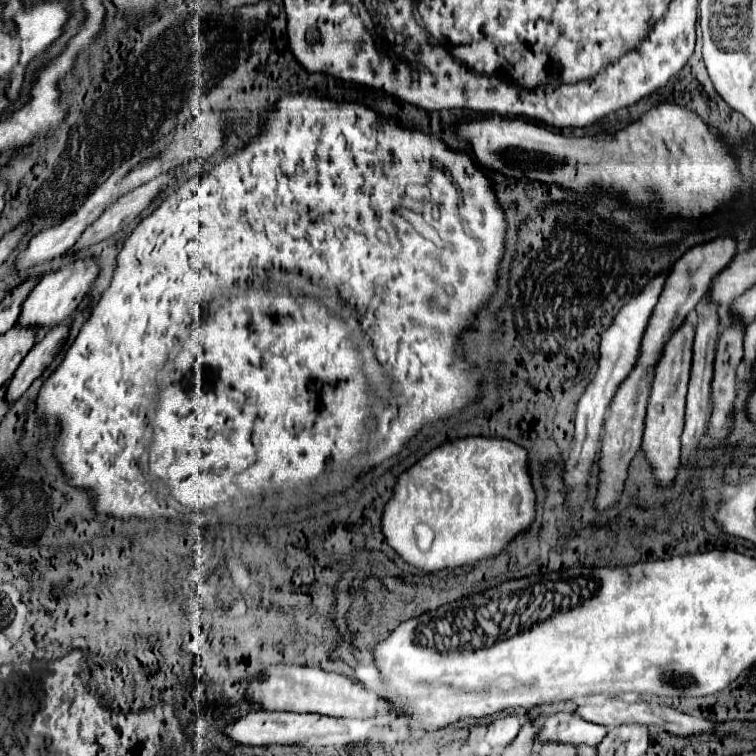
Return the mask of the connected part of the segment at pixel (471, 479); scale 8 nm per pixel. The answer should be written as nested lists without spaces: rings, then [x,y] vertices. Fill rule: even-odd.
[[[467,437],[467,439],[457,439],[437,447],[435,451],[421,457],[409,471],[405,471],[399,477],[393,497],[385,505],[381,529],[383,529],[385,541],[393,547],[395,553],[399,553],[399,557],[407,565],[417,567],[419,571],[429,575],[439,571],[453,571],[459,567],[469,567],[469,565],[503,555],[503,551],[519,535],[531,529],[537,515],[535,499],[537,495],[531,485],[527,449],[507,439]],[[407,521],[413,525],[425,527],[421,541],[417,541],[417,535],[415,537],[407,535]]]

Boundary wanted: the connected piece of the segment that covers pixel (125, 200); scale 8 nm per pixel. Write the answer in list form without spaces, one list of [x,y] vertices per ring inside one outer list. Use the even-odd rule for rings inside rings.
[[[167,173],[167,175],[159,175],[153,181],[137,187],[131,193],[125,193],[123,197],[119,197],[113,205],[109,205],[109,209],[105,209],[77,239],[77,243],[67,251],[69,255],[75,255],[83,249],[89,249],[91,245],[115,235],[121,227],[129,225],[151,201],[153,197],[171,181],[175,179],[177,173]]]

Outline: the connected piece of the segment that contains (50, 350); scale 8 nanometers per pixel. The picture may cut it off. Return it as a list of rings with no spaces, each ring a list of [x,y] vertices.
[[[57,325],[55,329],[47,331],[47,335],[33,345],[33,349],[25,355],[21,365],[17,367],[13,379],[7,383],[5,401],[15,403],[29,385],[49,367],[49,363],[55,359],[55,355],[61,351],[65,339],[67,339],[67,325]]]

